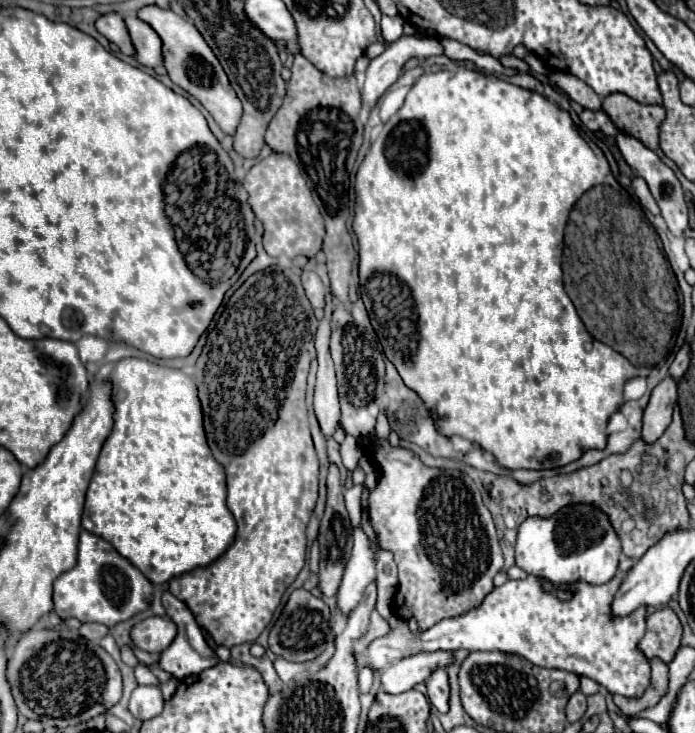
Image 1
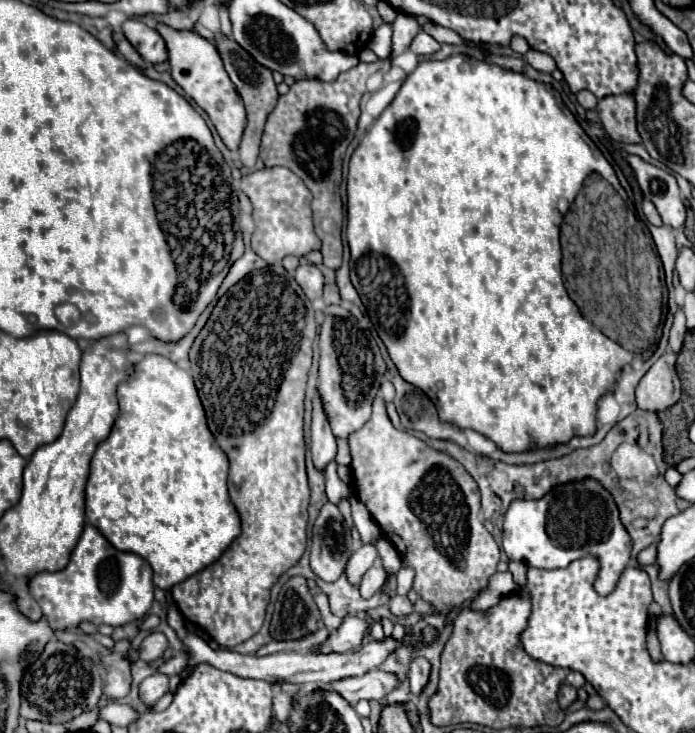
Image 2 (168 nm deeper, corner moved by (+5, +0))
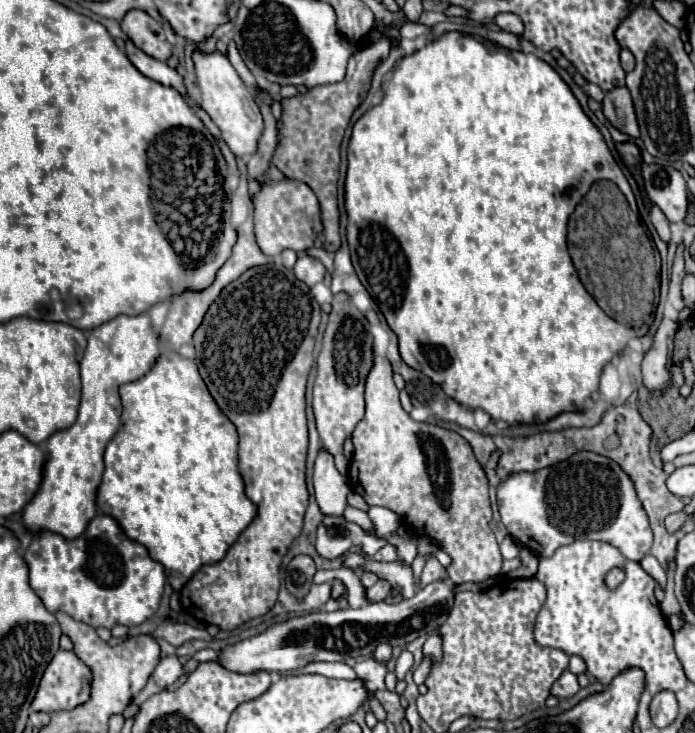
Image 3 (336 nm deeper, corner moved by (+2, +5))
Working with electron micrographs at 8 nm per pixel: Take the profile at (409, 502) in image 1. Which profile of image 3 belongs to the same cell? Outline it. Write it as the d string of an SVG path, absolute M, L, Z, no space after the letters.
M373 356L373 368L365 384L365 416L357 424L351 440L355 444L355 454L349 464L349 486L353 492L361 494L369 506L383 506L397 512L409 528L435 540L453 558L447 572L455 584L483 582L501 572L503 556L495 534L489 528L489 482L483 468L479 468L471 446L457 432L427 422L415 422L403 410L399 390L393 382L391 362L383 356Z

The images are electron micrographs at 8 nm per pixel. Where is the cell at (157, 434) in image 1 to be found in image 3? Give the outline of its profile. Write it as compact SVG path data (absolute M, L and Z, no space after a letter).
M165 350L165 352L159 356L159 360L155 362L155 366L153 366L143 378L139 378L139 380L135 380L135 382L129 382L129 384L123 384L123 386L121 386L121 400L123 400L123 414L121 414L123 424L121 424L119 432L115 434L115 438L109 442L109 446L107 446L107 450L105 450L105 474L103 474L103 482L101 482L101 486L99 486L97 506L99 506L105 514L117 518L117 522L119 522L119 526L125 530L125 534L127 534L131 540L143 544L143 546L149 550L149 556L151 556L153 560L157 560L157 562L161 562L163 566L167 566L165 574L167 574L169 584L173 586L173 590L181 590L183 584L185 584L201 566L219 562L219 560L227 554L229 546L237 540L237 536L239 536L239 534L249 526L249 522L255 518L257 508L255 508L255 504L247 498L247 494L245 494L245 482L243 482L243 476L241 476L241 472L239 472L239 468L237 468L237 430L235 430L235 426L231 424L231 420L227 420L227 416L221 412L221 408L215 404L215 400L213 400L213 396L209 394L209 390L207 390L203 378L199 376L197 364L195 364L193 360L189 360L189 358L179 356L179 354L173 352L173 350Z

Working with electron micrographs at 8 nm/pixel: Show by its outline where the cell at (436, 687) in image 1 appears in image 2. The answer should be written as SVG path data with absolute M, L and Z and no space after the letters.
M416 657L410 665L410 671L408 671L408 679L410 679L410 689L416 697L422 695L424 687L428 685L428 679L430 679L430 661L424 659L424 657Z

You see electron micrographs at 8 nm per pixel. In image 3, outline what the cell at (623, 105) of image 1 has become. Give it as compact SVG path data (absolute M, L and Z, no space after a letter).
M613 88L611 92L605 94L603 114L617 130L633 138L639 138L639 126L637 126L631 94L627 88Z

